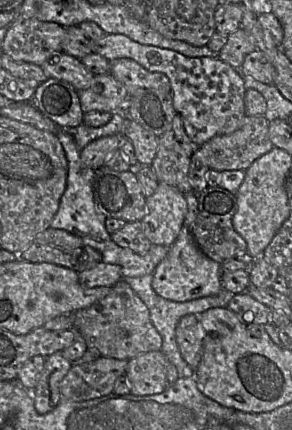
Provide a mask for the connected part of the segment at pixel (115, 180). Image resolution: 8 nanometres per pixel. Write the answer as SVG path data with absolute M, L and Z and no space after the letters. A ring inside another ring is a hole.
M102 166L95 170L93 195L97 209L107 218L138 222L146 214L146 196L135 169L119 172Z

